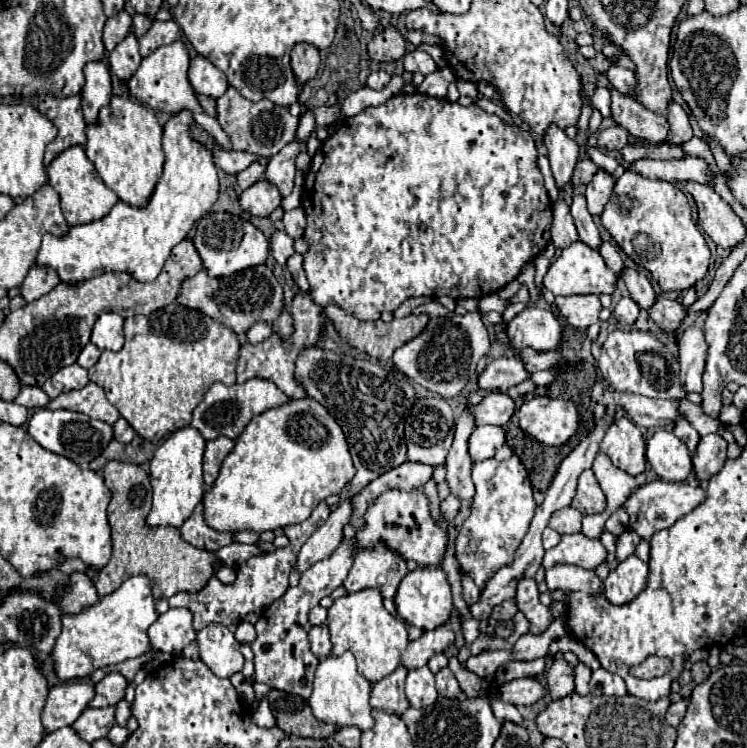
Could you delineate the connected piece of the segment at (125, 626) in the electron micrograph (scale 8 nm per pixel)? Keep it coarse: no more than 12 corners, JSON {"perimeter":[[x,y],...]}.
{"perimeter":[[145,575],[61,615],[51,659],[61,681],[151,649]]}

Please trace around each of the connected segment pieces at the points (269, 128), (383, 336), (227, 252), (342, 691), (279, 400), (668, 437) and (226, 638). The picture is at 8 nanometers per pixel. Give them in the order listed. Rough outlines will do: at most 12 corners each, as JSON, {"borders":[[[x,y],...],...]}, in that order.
{"borders":[[[229,87],[217,121],[233,149],[271,157],[295,141],[299,117]],[[339,307],[325,315],[351,347],[381,363],[423,331],[429,317],[361,323]],[[231,213],[205,215],[191,241],[209,277],[265,263],[269,243]],[[353,653],[319,663],[309,705],[337,727],[373,727]],[[269,379],[213,383],[193,411],[205,439],[237,439],[291,399]],[[657,431],[646,460],[659,478],[685,481],[691,455],[671,431]],[[219,623],[197,633],[199,657],[217,675],[243,669],[233,633]]]}

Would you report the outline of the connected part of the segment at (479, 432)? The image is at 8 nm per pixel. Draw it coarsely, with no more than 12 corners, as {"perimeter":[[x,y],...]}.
{"perimeter":[[481,425],[469,437],[473,463],[505,445],[501,427]]}

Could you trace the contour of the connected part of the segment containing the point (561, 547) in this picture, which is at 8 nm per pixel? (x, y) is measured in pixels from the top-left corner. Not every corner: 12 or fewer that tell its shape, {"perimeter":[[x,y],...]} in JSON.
{"perimeter":[[583,533],[561,535],[545,551],[543,567],[595,569],[607,551]]}

